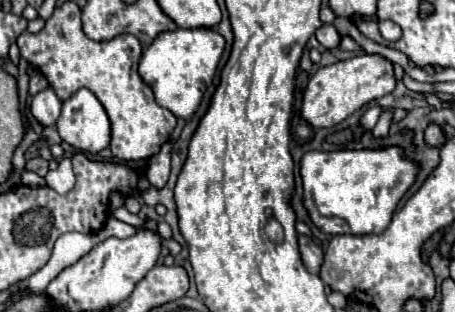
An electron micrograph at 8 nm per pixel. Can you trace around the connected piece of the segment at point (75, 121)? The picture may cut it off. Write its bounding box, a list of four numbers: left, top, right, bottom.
[56,88,110,152]

